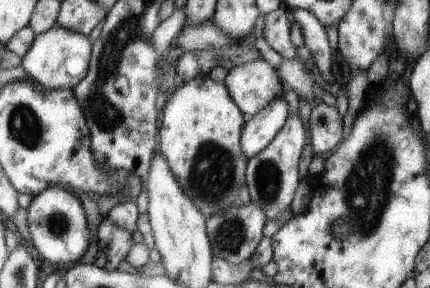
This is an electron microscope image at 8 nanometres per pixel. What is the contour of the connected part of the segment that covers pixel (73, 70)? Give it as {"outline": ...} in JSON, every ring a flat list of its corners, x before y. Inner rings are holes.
{"outline":[[55,24,45,33,36,34,29,51,23,55,20,65,26,72,27,78,45,89,73,90,77,84,82,83,90,67,93,46,87,38,77,31,63,29]]}

